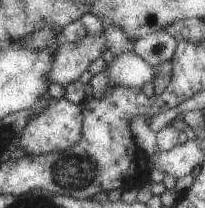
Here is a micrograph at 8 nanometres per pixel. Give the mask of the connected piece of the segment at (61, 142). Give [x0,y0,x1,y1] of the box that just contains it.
[19,96,82,156]

